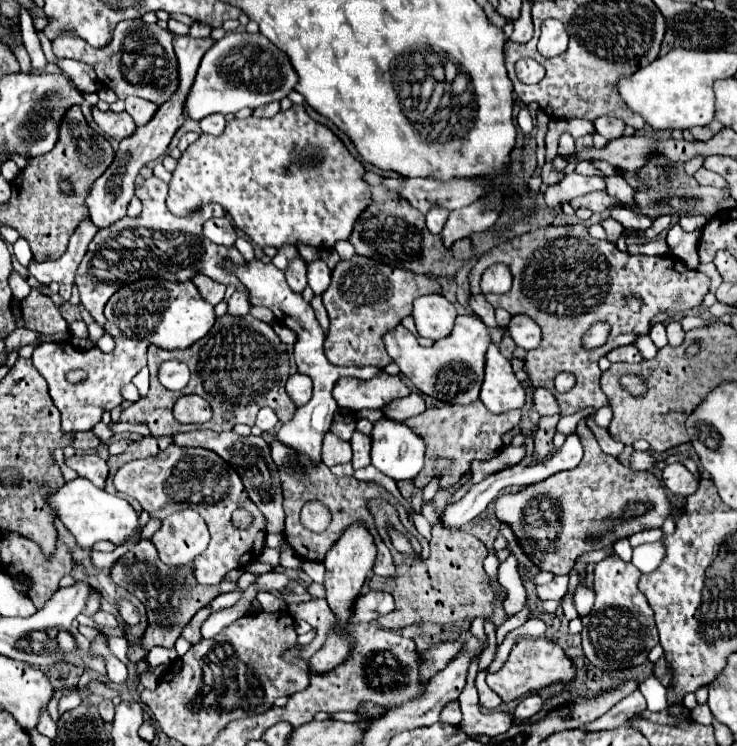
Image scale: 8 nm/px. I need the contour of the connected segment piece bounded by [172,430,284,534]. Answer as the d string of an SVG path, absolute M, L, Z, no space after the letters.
M194 430L188 434L174 434L174 444L184 448L208 448L216 452L222 460L226 460L242 478L242 484L250 496L250 500L260 508L266 518L266 530L282 534L284 526L284 508L282 508L282 490L278 478L278 466L274 466L270 458L270 446L262 436L238 436L234 430L230 432L212 432L212 430Z

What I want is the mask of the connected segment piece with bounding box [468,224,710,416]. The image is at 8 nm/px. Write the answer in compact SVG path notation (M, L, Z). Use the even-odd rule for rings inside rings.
M580 224L530 230L484 252L468 274L470 294L480 294L480 268L500 262L510 268L514 284L510 292L500 296L488 294L486 300L494 308L504 308L510 314L526 314L542 328L542 342L536 350L528 352L524 370L532 386L542 386L558 398L562 416L588 406L606 406L606 396L600 390L602 372L598 360L618 346L634 344L636 336L648 334L660 320L660 314L670 314L672 318L700 306L710 288L710 278L706 274L688 270L676 256L630 256L608 240L592 238ZM600 320L612 326L612 334L606 346L586 352L582 348L582 336ZM560 372L576 374L576 384L566 394L558 394L554 388L554 378Z

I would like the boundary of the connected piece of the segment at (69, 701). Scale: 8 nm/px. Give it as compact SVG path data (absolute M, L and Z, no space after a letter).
M72 690L72 692L68 692L68 694L70 695L64 696L64 698L59 701L58 712L60 716L62 716L64 712L78 707L81 703L81 698L79 696L78 690Z

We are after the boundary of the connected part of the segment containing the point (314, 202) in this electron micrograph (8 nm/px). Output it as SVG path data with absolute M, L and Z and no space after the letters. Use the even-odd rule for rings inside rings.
M292 106L290 110L278 112L272 118L246 118L226 124L222 136L202 134L186 150L186 174L180 168L172 172L168 210L176 216L186 216L208 202L224 206L232 216L236 228L240 228L258 246L274 246L306 242L318 250L328 250L338 240L348 240L358 214L370 204L370 186L362 180L364 166L350 156L346 146L334 136L326 126L318 124L308 116L302 106ZM276 142L292 144L292 164L286 170L276 170Z

